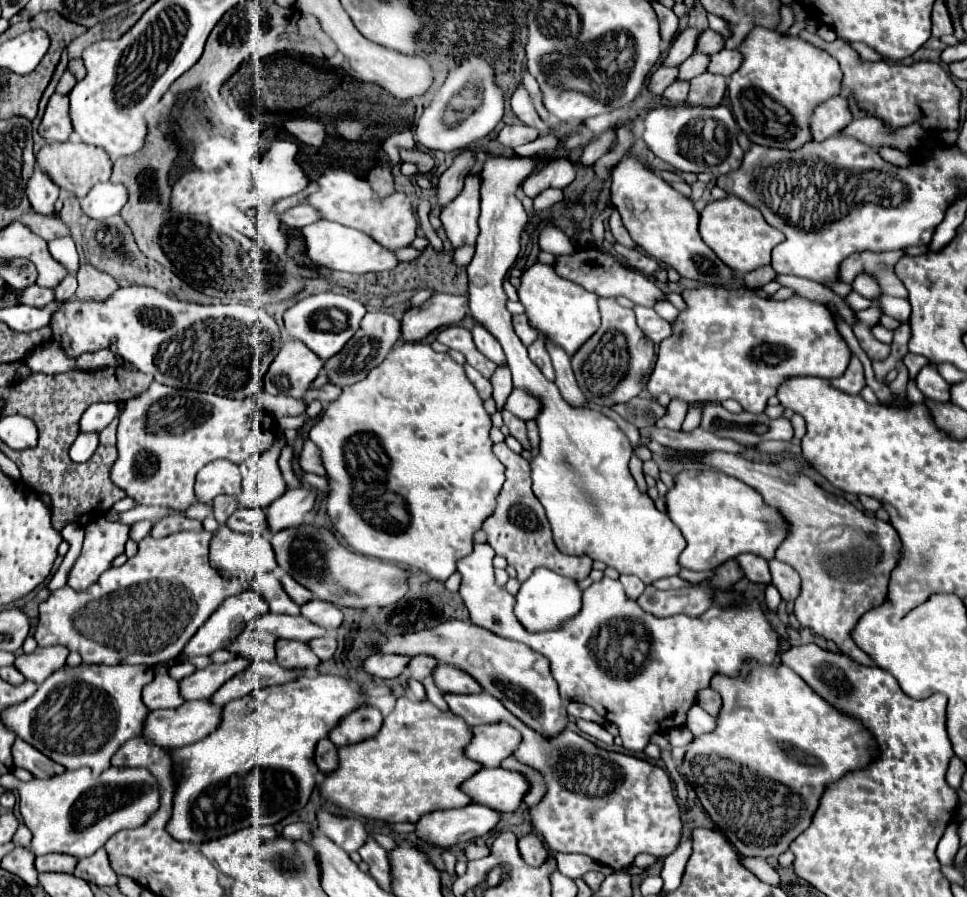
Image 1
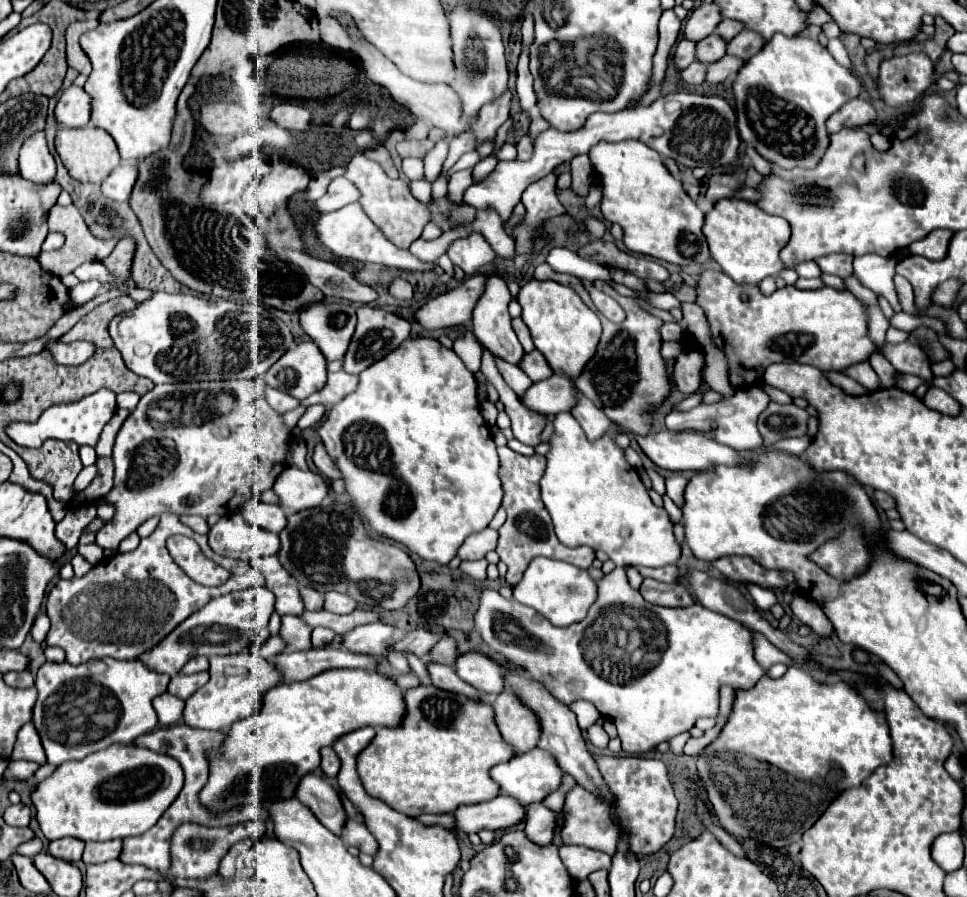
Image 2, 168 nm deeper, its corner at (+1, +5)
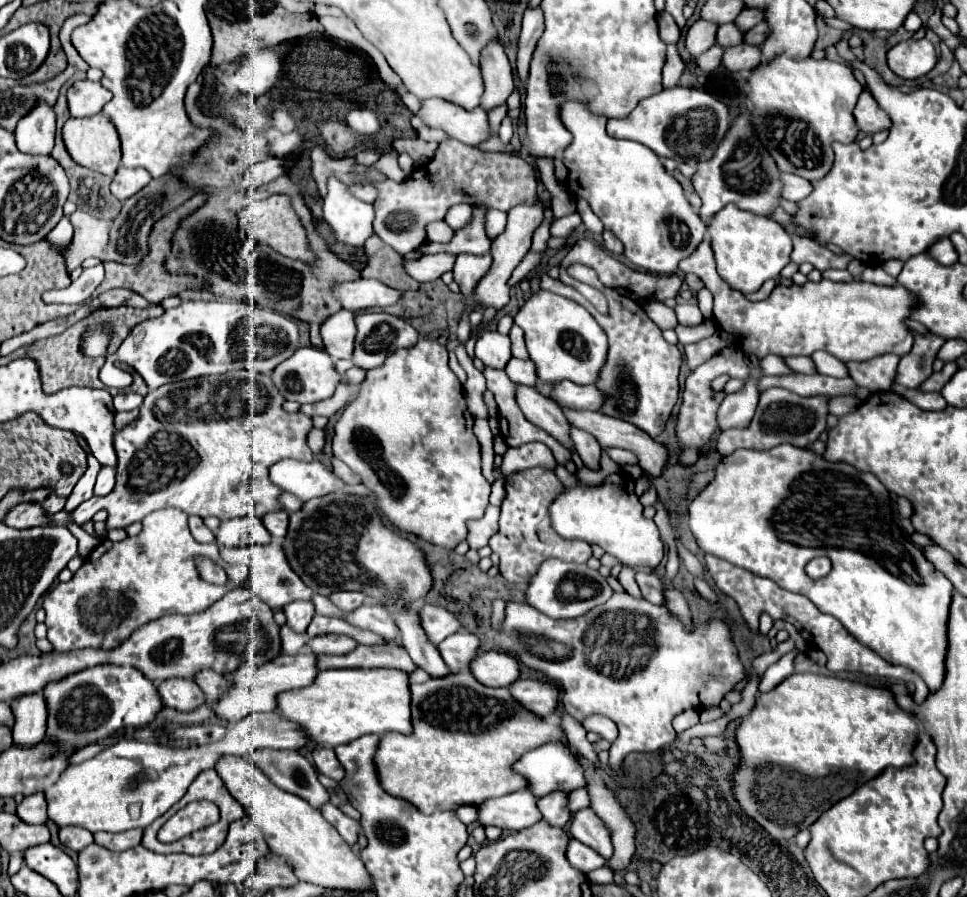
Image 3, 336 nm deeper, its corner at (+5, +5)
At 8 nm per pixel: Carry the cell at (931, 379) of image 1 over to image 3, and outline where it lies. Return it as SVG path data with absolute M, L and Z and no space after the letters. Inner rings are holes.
M709 237L679 263L679 271L695 273L705 283L715 299L713 317L717 327L727 333L737 333L739 345L743 339L743 351L751 351L759 359L769 353L789 357L827 351L841 361L865 361L883 353L897 353L903 357L913 347L913 333L905 321L919 301L899 283L875 285L855 279L849 283L835 283L821 279L819 283L807 281L801 287L795 283L789 287L777 285L767 299L753 303L717 275Z

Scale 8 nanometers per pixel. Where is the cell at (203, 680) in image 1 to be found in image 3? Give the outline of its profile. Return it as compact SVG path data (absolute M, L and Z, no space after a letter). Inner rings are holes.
M165 679L157 685L163 707L187 713L205 703L205 695L199 685L189 679Z

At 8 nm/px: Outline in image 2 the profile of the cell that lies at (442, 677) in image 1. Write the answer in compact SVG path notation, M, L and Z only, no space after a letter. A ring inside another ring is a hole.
M463 653L453 665L455 673L481 693L501 693L505 689L503 673L497 663L481 653Z

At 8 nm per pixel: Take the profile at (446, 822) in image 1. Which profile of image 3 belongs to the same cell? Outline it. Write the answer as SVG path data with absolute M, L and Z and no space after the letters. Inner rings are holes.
M529 789L489 799L479 805L479 823L483 827L497 825L501 829L521 831L541 821L541 817L543 815L537 809L537 797Z

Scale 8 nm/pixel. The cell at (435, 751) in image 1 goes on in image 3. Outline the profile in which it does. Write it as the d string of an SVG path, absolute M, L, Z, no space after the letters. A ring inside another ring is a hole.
M469 669L445 677L429 679L427 683L411 685L413 735L387 733L379 743L375 765L379 769L381 785L387 793L399 795L413 803L421 813L435 813L443 809L455 811L461 805L481 805L491 797L509 795L529 787L529 781L513 771L513 765L531 749L551 741L565 741L561 723L543 721L543 717L527 711L511 697L509 687L485 687Z

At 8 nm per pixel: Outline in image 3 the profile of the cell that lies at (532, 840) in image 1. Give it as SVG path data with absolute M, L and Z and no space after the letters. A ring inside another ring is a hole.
M551 791L545 797L539 799L539 809L543 813L543 819L553 827L565 827L571 819L569 811L569 791Z

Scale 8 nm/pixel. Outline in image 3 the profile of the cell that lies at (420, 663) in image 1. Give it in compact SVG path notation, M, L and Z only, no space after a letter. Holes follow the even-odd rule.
M461 629L453 635L449 635L445 641L441 641L437 645L443 661L447 663L451 673L459 673L461 669L467 669L469 663L473 661L473 657L479 651L479 637Z

